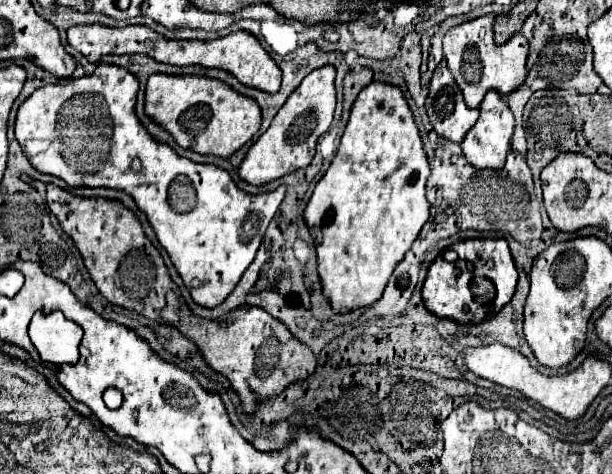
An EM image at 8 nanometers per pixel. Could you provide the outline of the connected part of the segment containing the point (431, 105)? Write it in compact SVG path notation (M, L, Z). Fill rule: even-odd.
M442 61L434 71L426 99L426 111L430 123L434 125L434 131L454 143L460 143L478 119L478 109L470 111L466 107L462 91L458 91L458 85L446 67L446 61Z

